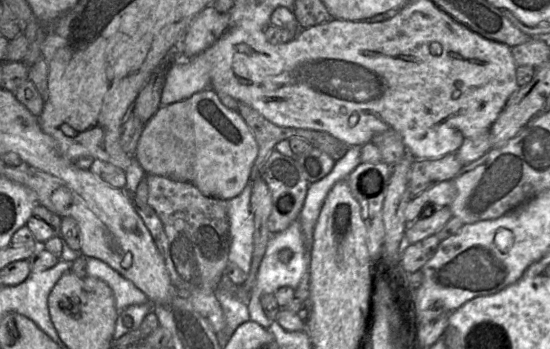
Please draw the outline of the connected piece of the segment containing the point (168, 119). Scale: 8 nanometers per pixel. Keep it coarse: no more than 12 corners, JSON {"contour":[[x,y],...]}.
{"contour":[[208,87],[161,105],[134,157],[146,174],[230,200],[258,143]]}

